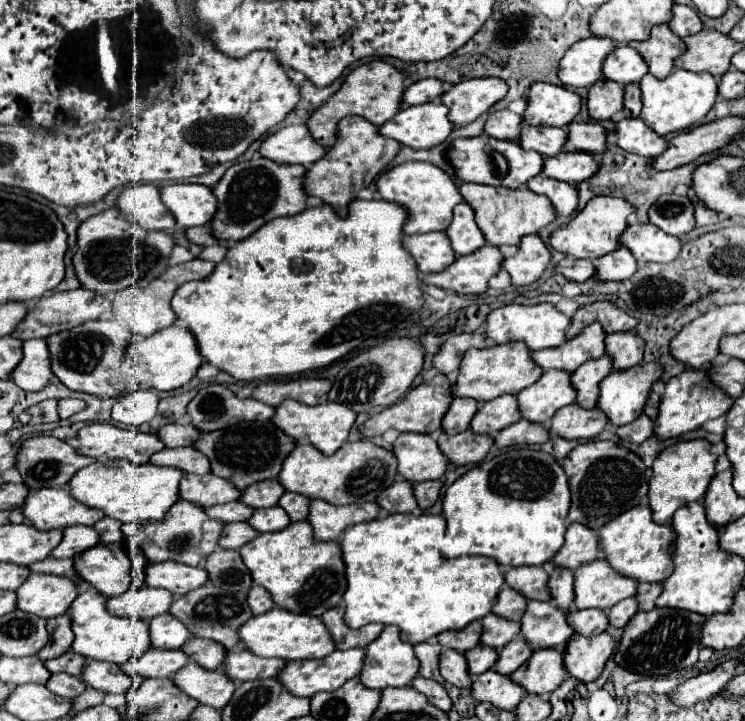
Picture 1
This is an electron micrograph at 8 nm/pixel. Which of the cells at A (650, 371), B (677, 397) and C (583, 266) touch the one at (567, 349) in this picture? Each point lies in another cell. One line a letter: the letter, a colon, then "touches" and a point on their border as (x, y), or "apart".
A: apart
B: apart
C: apart

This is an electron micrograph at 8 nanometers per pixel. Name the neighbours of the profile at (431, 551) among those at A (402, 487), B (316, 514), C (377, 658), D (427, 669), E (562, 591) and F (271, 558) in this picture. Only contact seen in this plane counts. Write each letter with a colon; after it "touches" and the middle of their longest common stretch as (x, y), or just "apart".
A: touches (402, 513)
B: touches (358, 523)
C: touches (400, 633)
D: touches (424, 641)
E: apart
F: touches (345, 570)

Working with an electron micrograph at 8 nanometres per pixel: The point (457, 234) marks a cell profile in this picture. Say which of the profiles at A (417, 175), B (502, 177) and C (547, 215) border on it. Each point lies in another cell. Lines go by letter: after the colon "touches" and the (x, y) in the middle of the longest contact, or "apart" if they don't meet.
A: touches (452, 215)
B: apart
C: touches (475, 220)

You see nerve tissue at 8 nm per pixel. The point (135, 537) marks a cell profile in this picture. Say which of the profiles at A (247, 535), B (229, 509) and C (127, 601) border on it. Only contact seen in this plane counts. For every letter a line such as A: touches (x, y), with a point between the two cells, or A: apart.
A: touches (220, 535)
B: touches (212, 517)
C: apart

